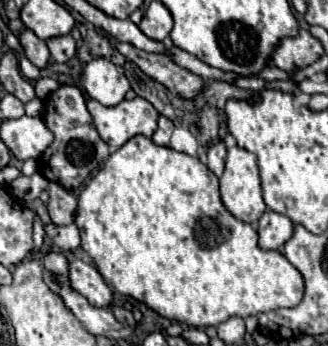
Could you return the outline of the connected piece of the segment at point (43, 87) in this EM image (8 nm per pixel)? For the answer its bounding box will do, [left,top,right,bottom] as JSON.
[35,77,60,100]

